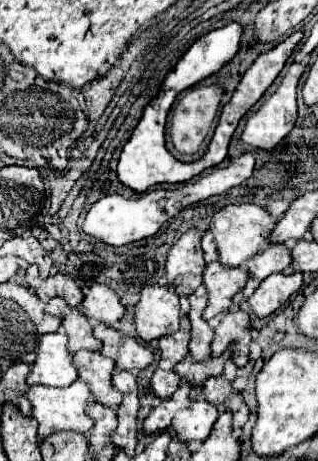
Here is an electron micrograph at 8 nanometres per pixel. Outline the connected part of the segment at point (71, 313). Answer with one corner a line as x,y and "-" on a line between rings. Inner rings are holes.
52,298
44,306
44,312
60,318
64,334
68,336
68,352
70,354
74,354
78,350
92,350
92,352
100,350
100,340
96,340
92,336
90,320
84,318
78,308
68,308
68,304
64,304
64,300

